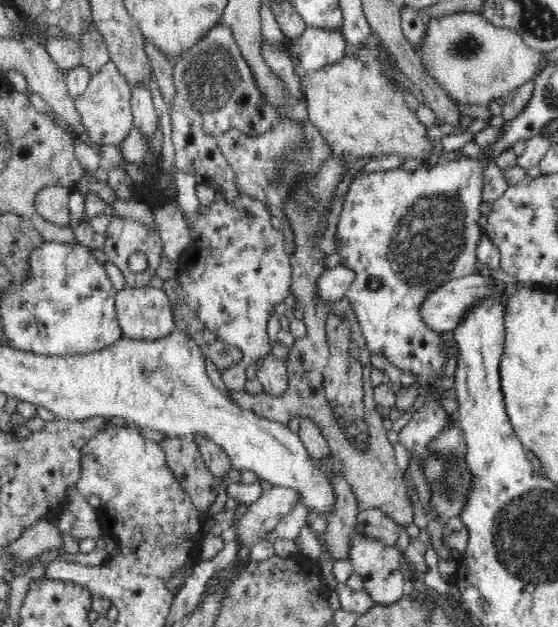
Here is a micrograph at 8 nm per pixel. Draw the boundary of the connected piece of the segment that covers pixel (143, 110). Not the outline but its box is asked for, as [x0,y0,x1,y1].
[130,83,158,139]

